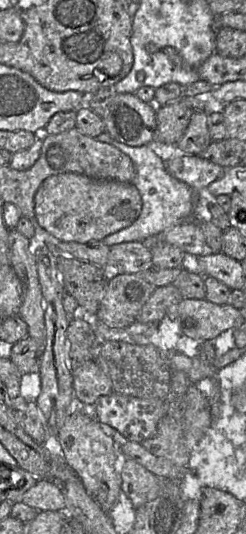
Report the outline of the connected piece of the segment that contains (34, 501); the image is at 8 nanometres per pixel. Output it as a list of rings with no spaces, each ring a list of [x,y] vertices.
[[[38,480],[17,503],[24,503],[40,512],[66,510],[64,495],[57,485],[48,480]]]

